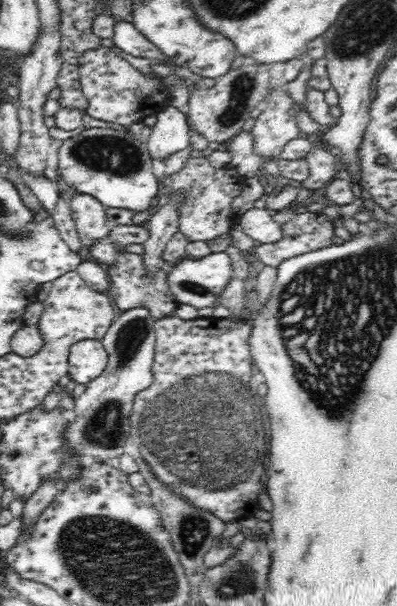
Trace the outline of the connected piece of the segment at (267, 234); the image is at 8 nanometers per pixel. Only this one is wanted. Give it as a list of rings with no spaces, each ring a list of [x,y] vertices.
[[[248,209],[237,221],[242,232],[254,241],[261,244],[274,243],[283,238],[281,225],[274,222],[274,219],[268,214],[268,210]]]

